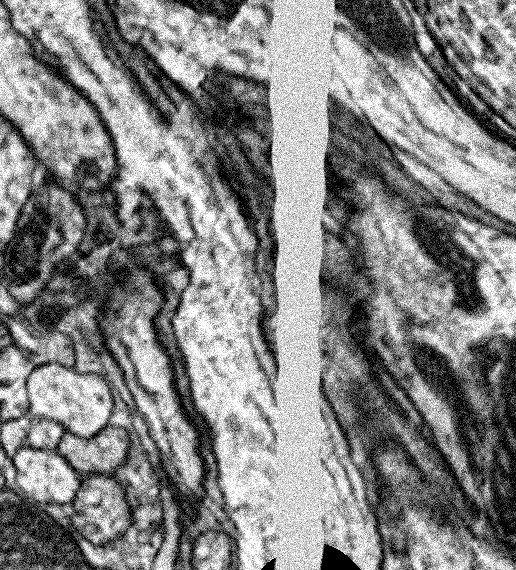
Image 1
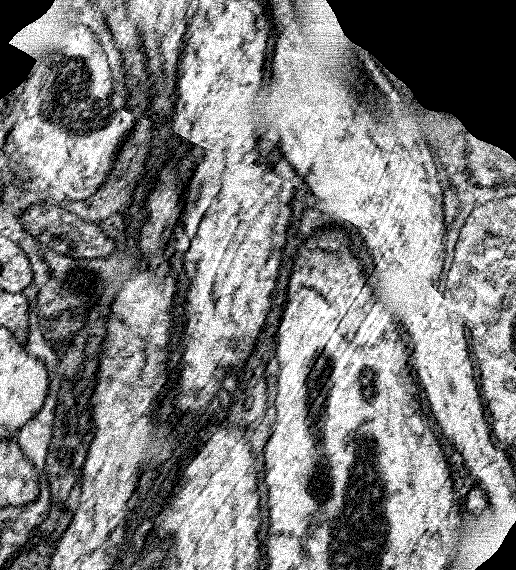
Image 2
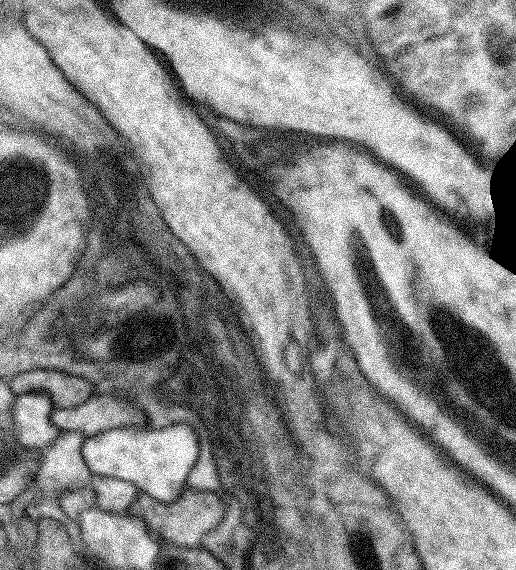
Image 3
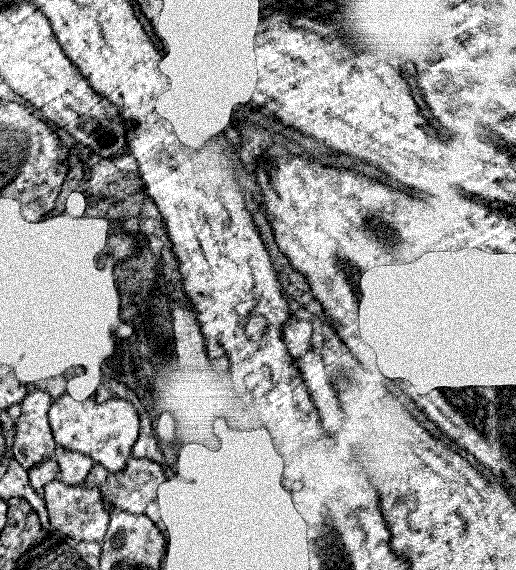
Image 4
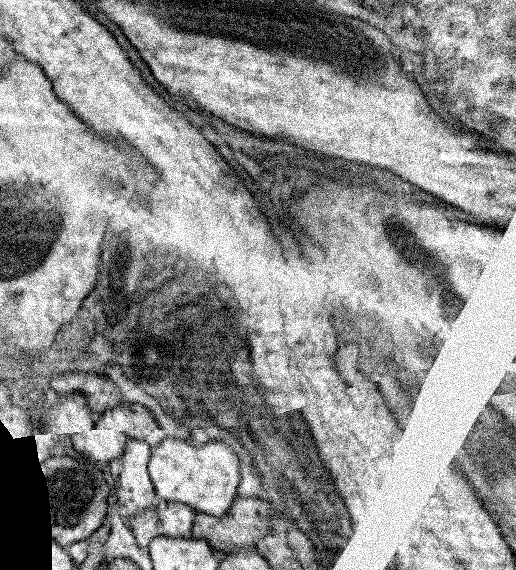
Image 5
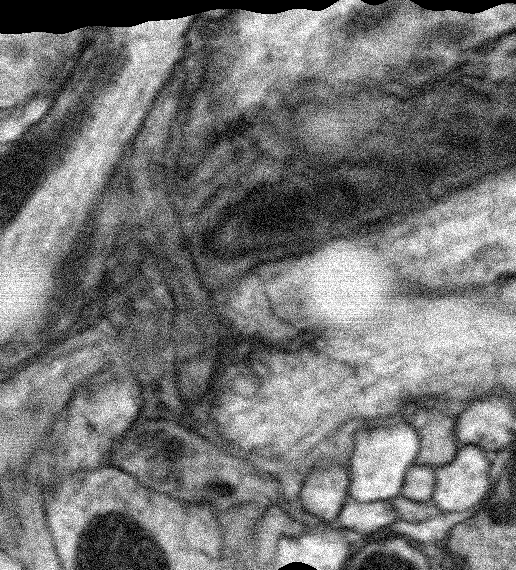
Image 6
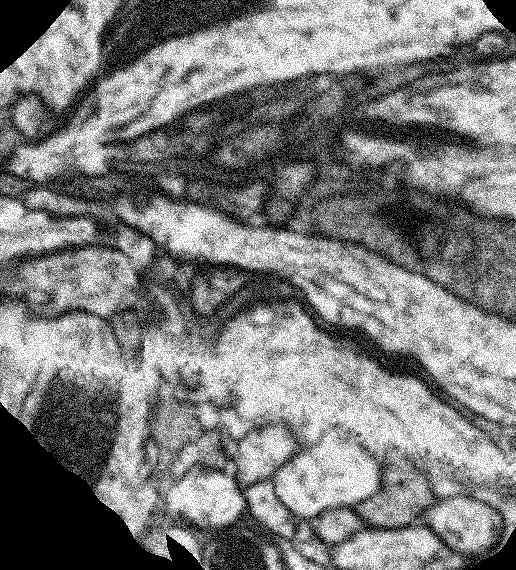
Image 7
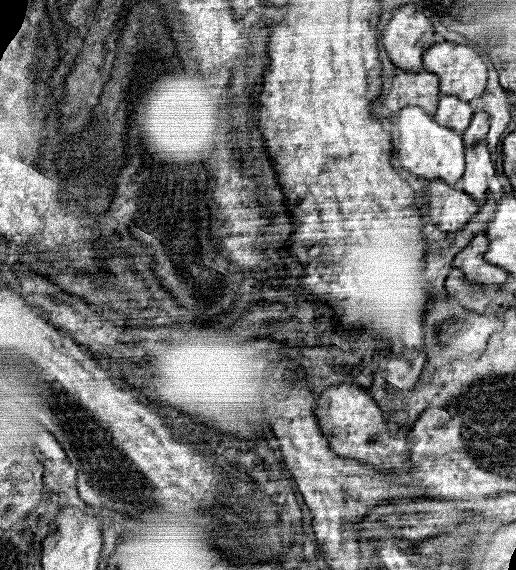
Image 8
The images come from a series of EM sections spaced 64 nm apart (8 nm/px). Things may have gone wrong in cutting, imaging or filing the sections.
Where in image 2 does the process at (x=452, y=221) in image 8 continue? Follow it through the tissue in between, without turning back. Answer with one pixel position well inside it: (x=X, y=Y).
(x=8, y=310)

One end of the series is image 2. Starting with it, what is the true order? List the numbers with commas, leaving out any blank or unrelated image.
2, 3, 4, 5, 1, 7, 6, 8

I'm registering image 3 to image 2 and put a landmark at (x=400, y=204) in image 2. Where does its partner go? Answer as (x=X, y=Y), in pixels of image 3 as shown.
(x=298, y=65)

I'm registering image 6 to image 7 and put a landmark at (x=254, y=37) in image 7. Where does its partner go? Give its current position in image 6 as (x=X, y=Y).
(x=60, y=180)

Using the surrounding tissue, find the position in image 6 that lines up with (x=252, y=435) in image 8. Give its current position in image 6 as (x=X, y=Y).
(x=78, y=308)

